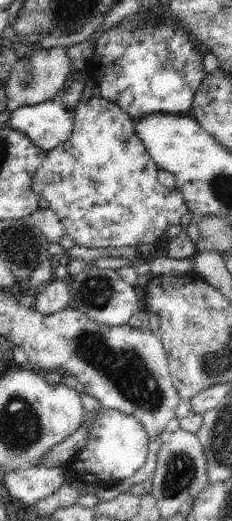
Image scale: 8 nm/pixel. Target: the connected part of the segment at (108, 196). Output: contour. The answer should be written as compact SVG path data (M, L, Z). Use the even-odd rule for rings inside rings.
M90 90L75 105L73 124L70 140L46 151L31 187L37 196L48 201L49 208L62 222L65 234L72 237L75 245L84 247L134 247L165 241L164 233L172 225L180 224L188 206L177 187L166 188L158 182L158 165L135 133L132 117L113 101Z

